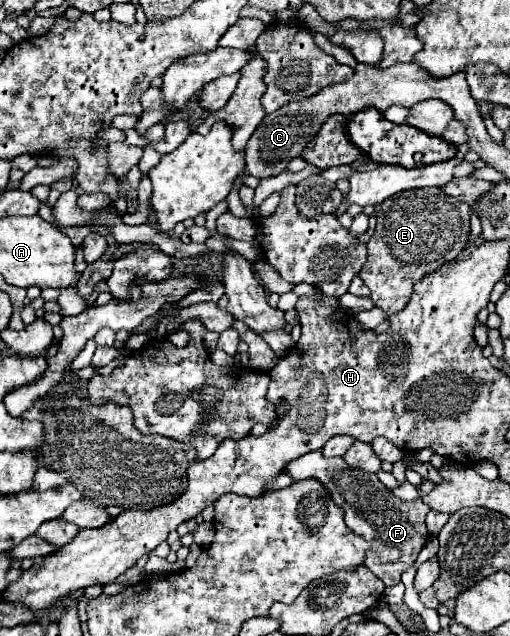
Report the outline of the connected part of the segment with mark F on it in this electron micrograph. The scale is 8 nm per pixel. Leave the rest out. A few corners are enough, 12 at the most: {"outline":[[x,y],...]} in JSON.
{"outline":[[321,449],[285,467],[317,479],[369,543],[387,587],[417,561],[429,507]]}

